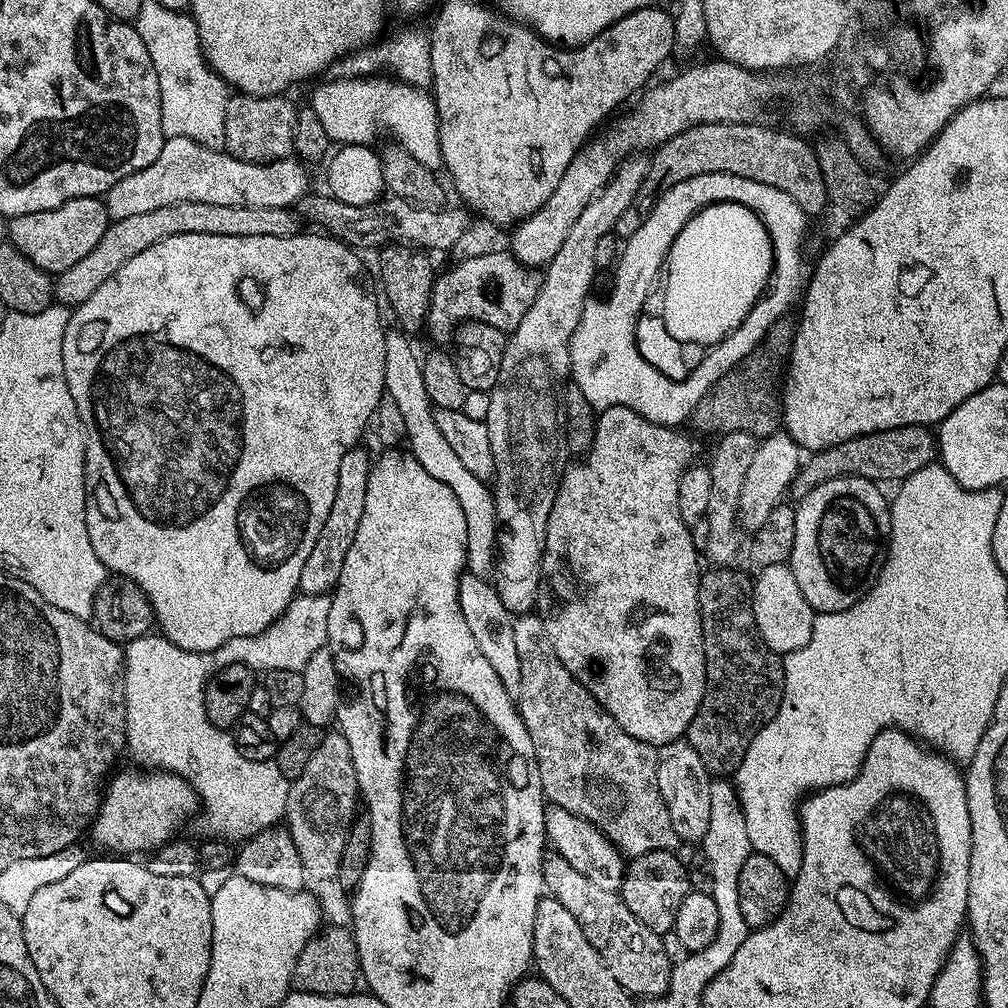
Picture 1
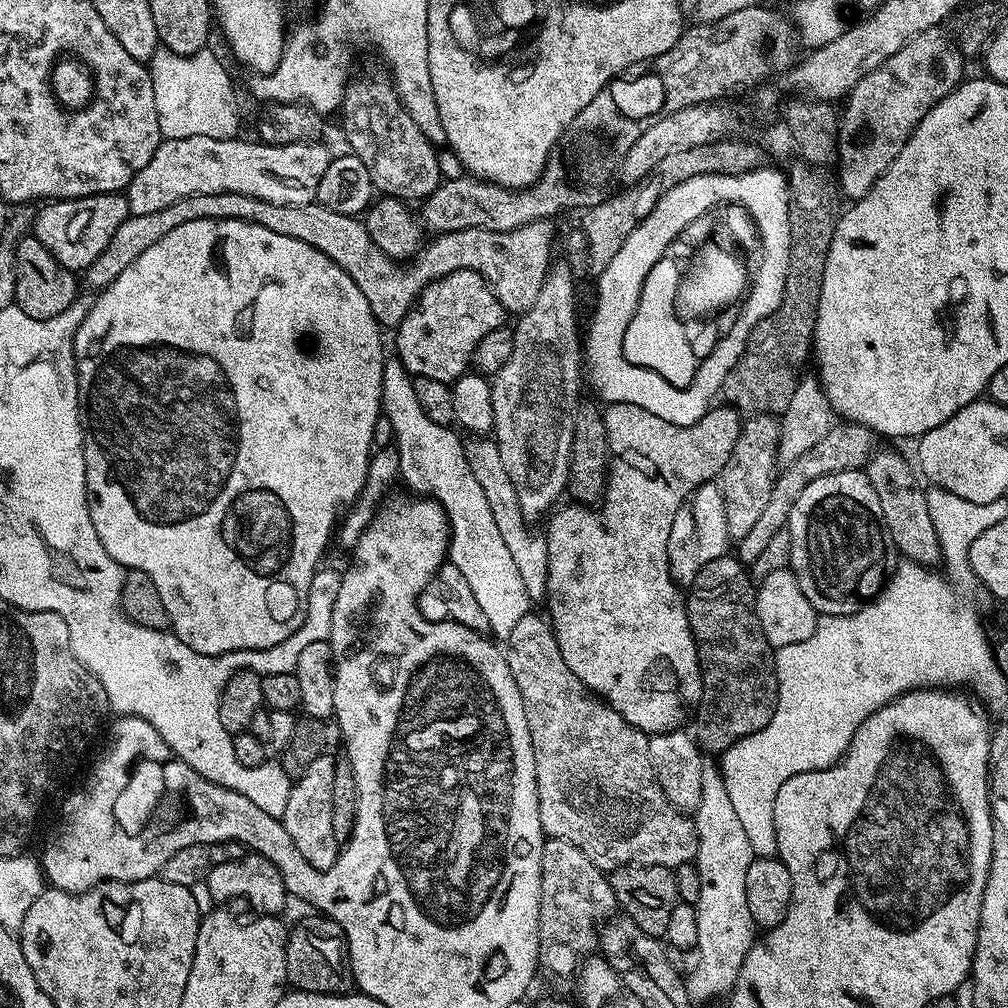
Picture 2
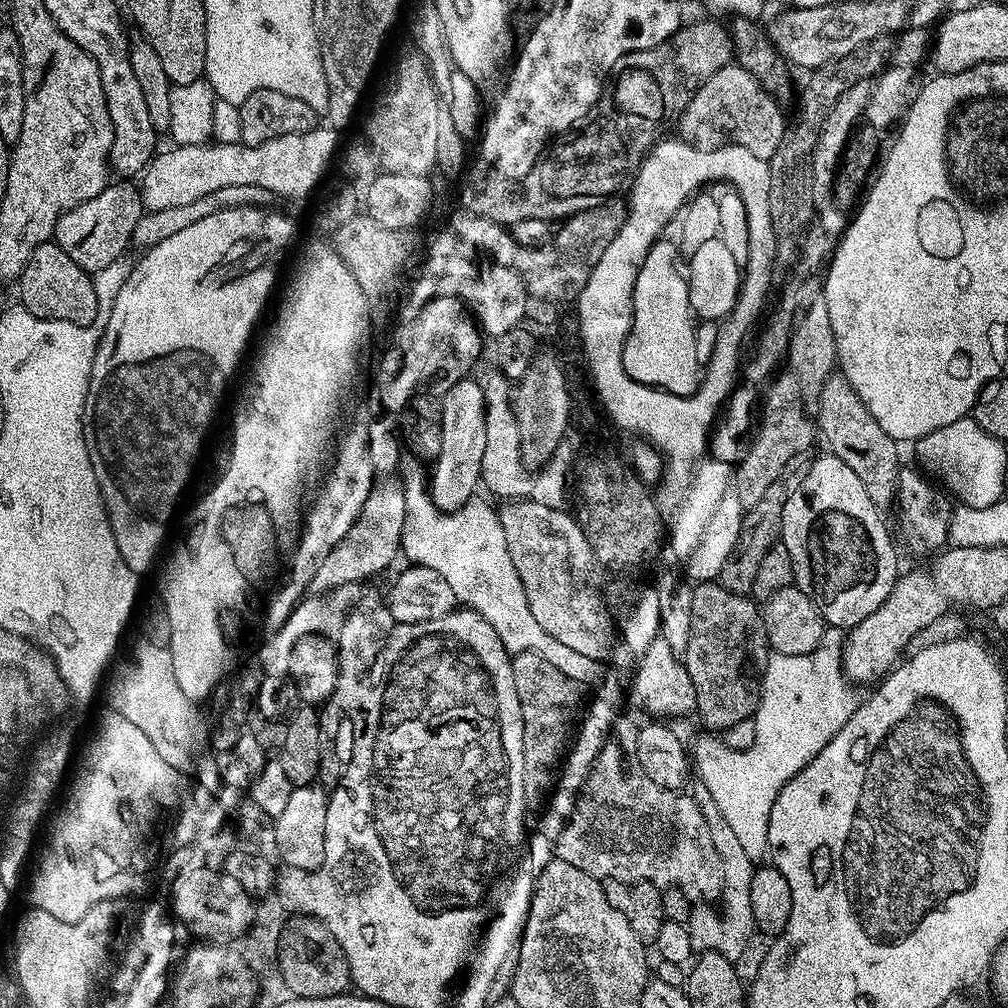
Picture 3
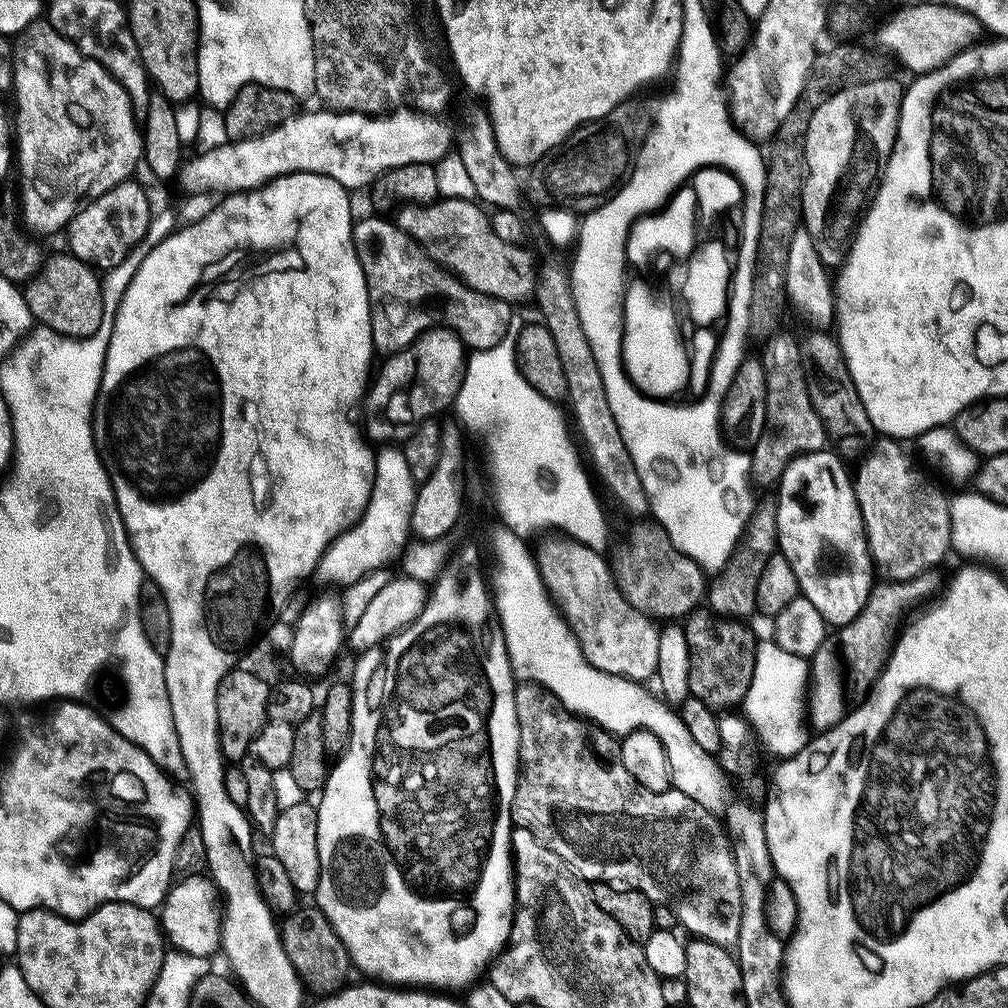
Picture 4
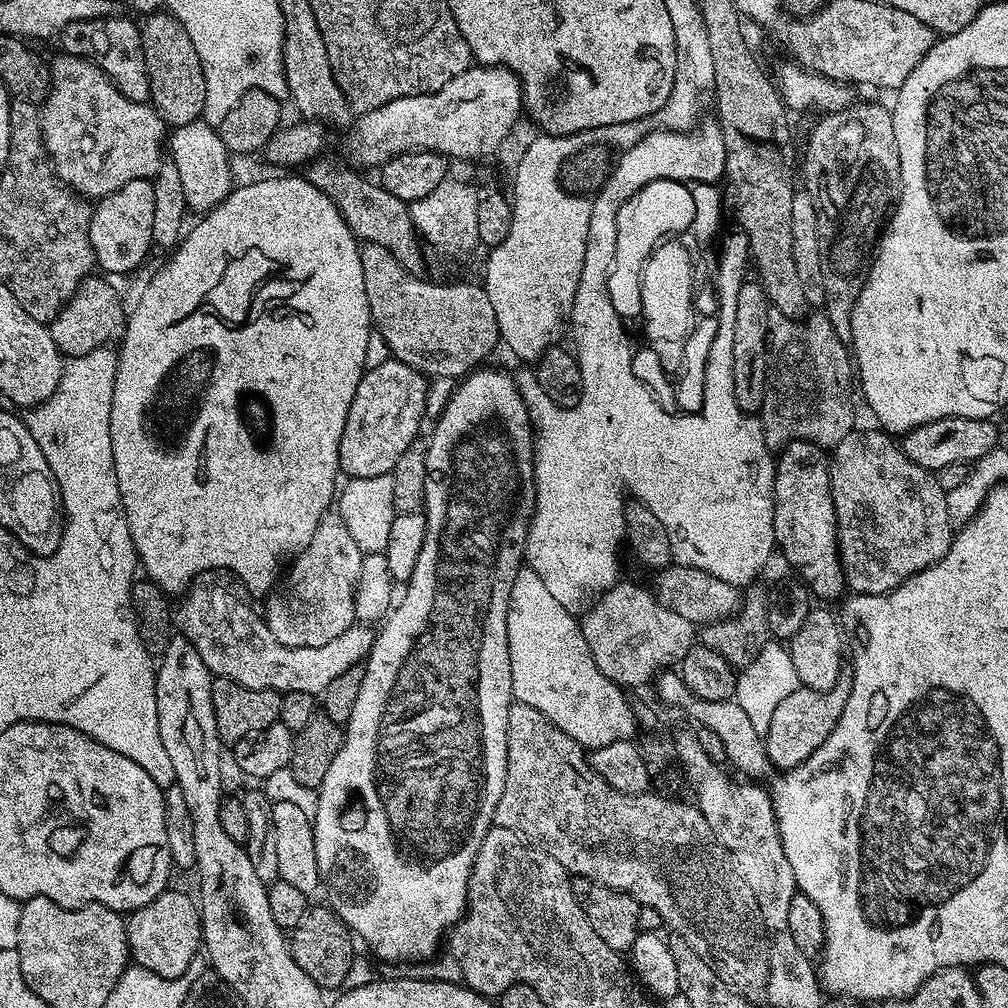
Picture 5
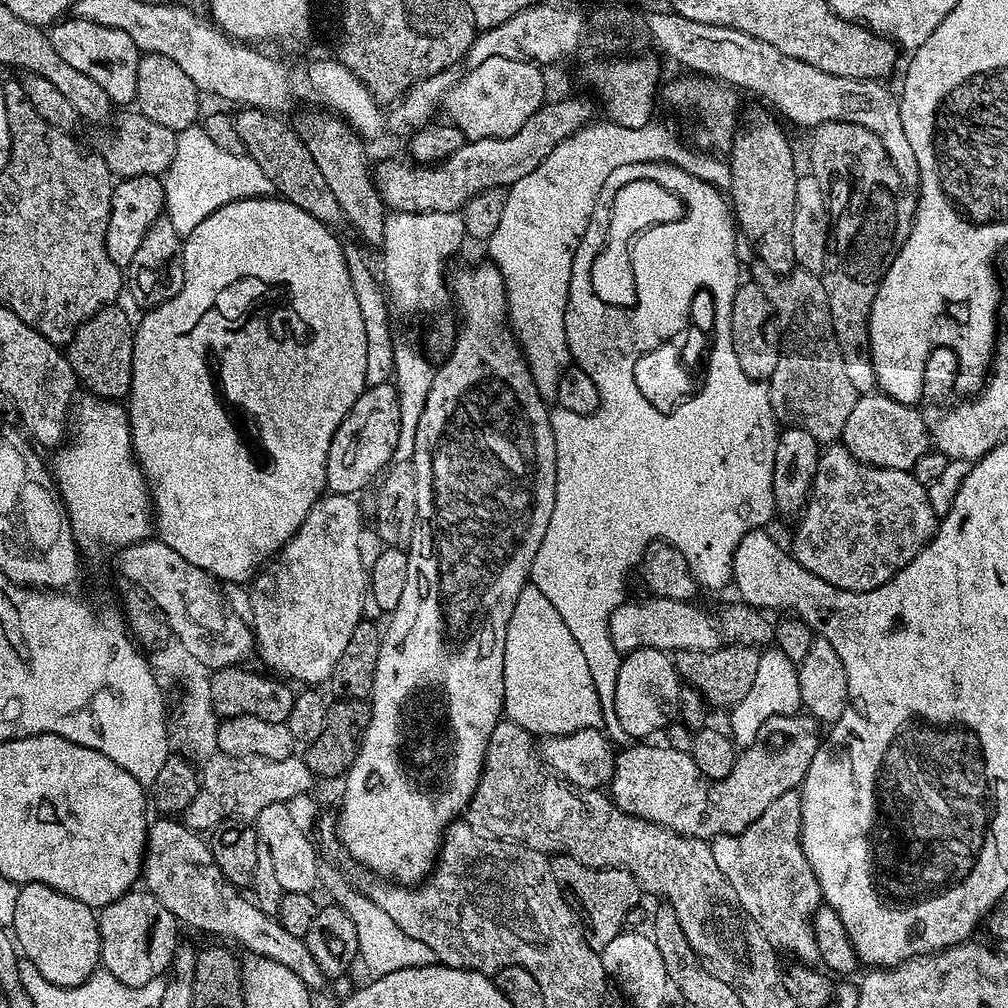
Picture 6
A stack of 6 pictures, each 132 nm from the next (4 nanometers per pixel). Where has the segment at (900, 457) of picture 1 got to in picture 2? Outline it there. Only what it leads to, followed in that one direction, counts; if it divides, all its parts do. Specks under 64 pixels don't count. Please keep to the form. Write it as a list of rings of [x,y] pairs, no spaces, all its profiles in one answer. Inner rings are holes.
[[[851,422],[833,423],[830,434],[826,434],[826,438],[822,438],[813,449],[808,450],[806,454],[802,454],[802,458],[789,465],[784,470],[785,473],[783,471],[777,475],[776,485],[770,494],[770,502],[766,502],[766,507],[762,509],[762,515],[758,517],[758,522],[754,522],[754,526],[750,528],[750,534],[738,542],[739,559],[745,565],[752,566],[752,563],[771,546],[772,539],[787,524],[790,524],[792,508],[796,505],[798,494],[802,494],[802,490],[806,490],[806,486],[810,486],[810,482],[814,482],[816,478],[838,474],[846,470],[863,469],[871,460],[873,452],[877,451],[878,444],[876,443],[878,443],[876,433],[866,426]]]

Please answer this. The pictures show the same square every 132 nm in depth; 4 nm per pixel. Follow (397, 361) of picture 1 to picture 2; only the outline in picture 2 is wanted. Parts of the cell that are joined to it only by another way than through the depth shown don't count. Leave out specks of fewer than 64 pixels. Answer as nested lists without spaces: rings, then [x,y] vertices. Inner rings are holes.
[[[388,366],[384,370],[382,408],[386,413],[386,420],[392,423],[393,434],[396,435],[394,447],[400,456],[399,479],[403,482],[405,480],[412,487],[409,489],[413,493],[437,500],[444,507],[450,529],[447,559],[454,566],[458,566],[458,570],[462,570],[462,578],[466,578],[470,590],[474,590],[474,598],[477,599],[478,606],[482,606],[482,612],[486,614],[491,635],[506,638],[523,616],[530,612],[530,601],[526,594],[526,586],[518,574],[518,566],[514,566],[514,558],[510,550],[506,550],[506,542],[502,542],[502,534],[498,532],[494,514],[490,512],[490,502],[486,502],[486,494],[482,486],[478,486],[478,478],[474,478],[470,470],[466,444],[452,433],[453,429],[449,425],[430,422],[426,410],[422,408],[422,402],[419,401],[413,377],[403,367],[395,367]]]

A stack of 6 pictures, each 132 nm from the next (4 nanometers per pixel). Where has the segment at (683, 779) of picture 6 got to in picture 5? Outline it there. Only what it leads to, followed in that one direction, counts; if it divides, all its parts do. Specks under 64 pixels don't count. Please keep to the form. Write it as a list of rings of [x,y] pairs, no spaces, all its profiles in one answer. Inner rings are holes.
[[[838,682],[828,692],[799,687],[774,710],[767,732],[763,733],[765,750],[769,760],[777,769],[787,770],[798,766],[826,740],[834,730],[838,718],[848,701],[849,685]]]

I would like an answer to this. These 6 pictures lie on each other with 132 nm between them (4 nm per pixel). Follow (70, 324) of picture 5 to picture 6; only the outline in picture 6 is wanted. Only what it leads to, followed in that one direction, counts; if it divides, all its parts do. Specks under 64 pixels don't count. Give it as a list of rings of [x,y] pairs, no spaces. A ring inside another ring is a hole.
[[[109,306],[95,312],[74,334],[66,346],[66,355],[73,367],[77,381],[84,384],[89,393],[101,400],[123,401],[132,385],[132,337],[134,320],[120,306]]]

